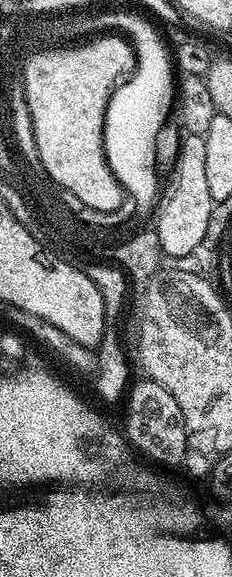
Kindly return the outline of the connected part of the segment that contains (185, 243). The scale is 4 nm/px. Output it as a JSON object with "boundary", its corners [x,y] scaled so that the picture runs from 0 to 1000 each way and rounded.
{"boundary":[[[789,232],[780,239],[784,250],[767,255],[750,291],[737,293],[720,310],[711,305],[707,322],[694,326],[672,354],[672,374],[681,373],[672,409],[690,414],[698,438],[759,447],[841,440],[853,435],[849,428],[892,419],[888,406],[909,388],[905,378],[922,354],[888,305],[879,260],[888,237]]]}

